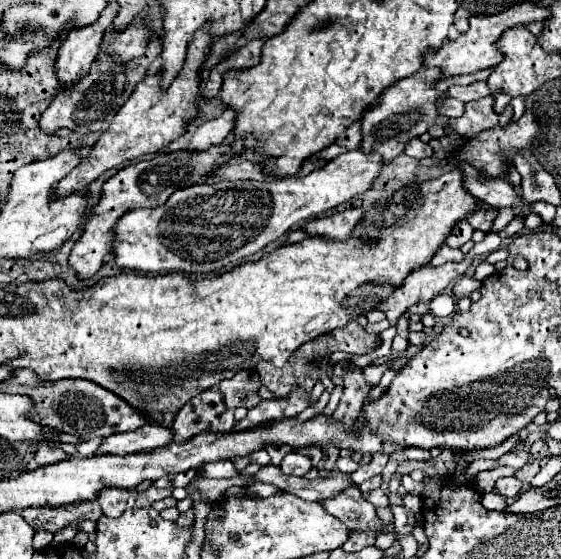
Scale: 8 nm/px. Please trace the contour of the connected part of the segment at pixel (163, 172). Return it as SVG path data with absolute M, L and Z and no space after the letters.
M231 132L231 136L225 138L221 144L211 146L209 150L203 150L203 152L199 152L199 150L195 150L195 152L175 150L175 152L167 152L167 154L161 152L149 160L139 160L135 164L121 168L113 178L109 178L103 184L101 200L93 208L93 214L91 214L89 222L85 224L83 236L73 246L73 250L69 254L69 264L75 268L79 278L91 278L103 266L103 258L113 250L113 240L115 240L113 228L125 212L131 212L135 208L157 208L157 206L165 204L175 190L189 188L191 184L199 184L207 176L211 176L215 168L219 168L223 164L231 164L231 162L239 160L243 154L253 152L253 144L255 142L251 136L247 136L243 140L241 136Z

